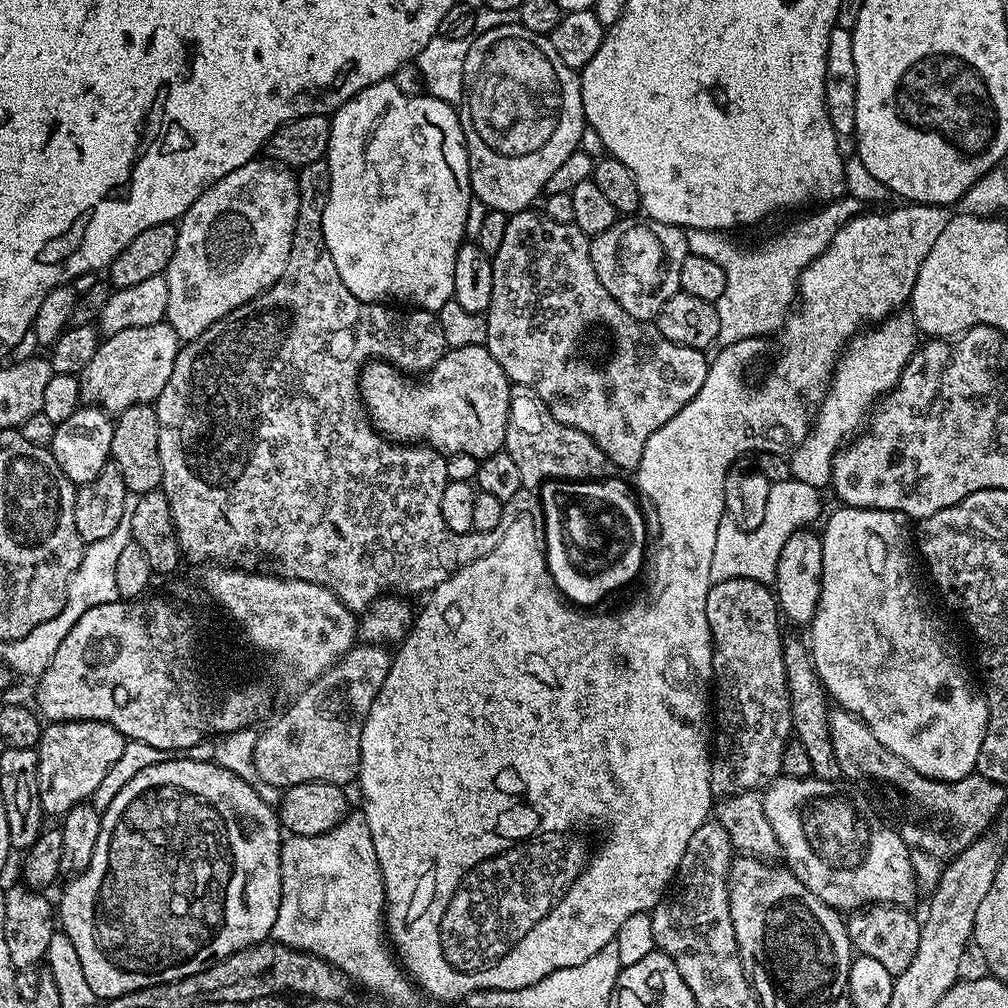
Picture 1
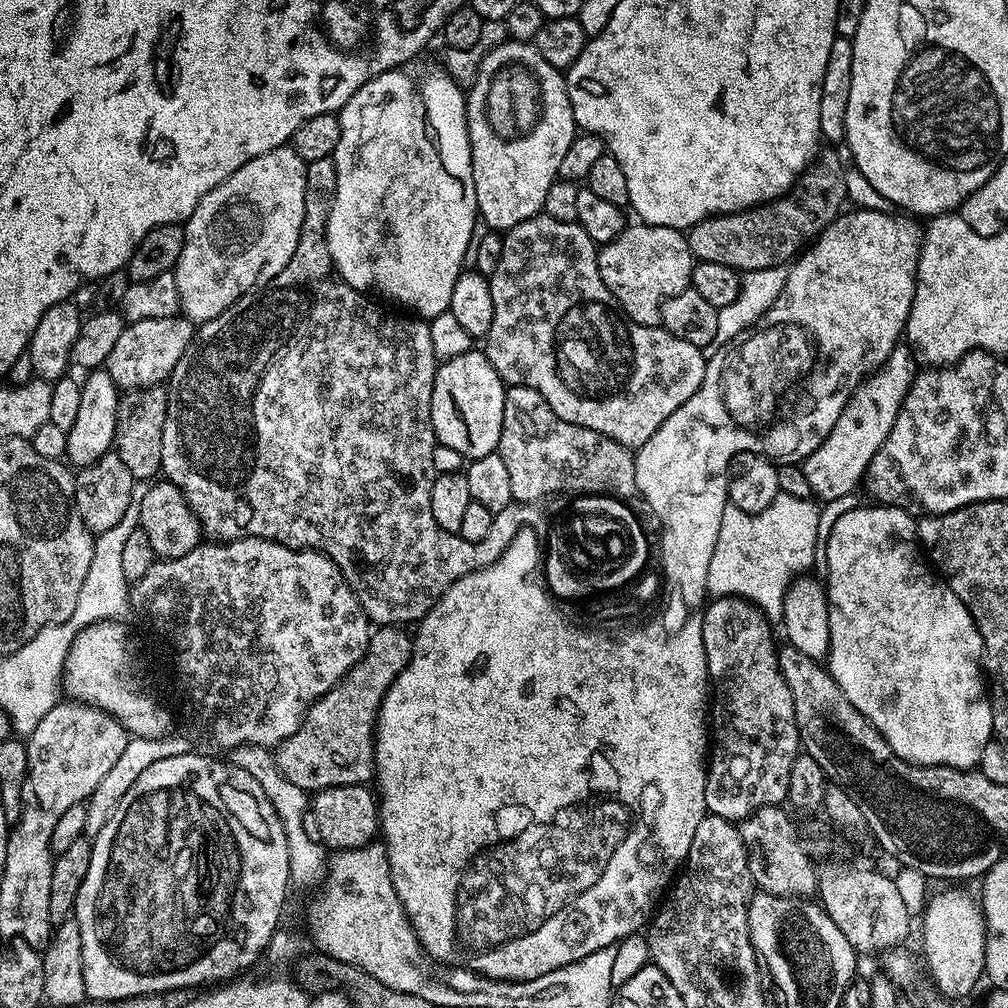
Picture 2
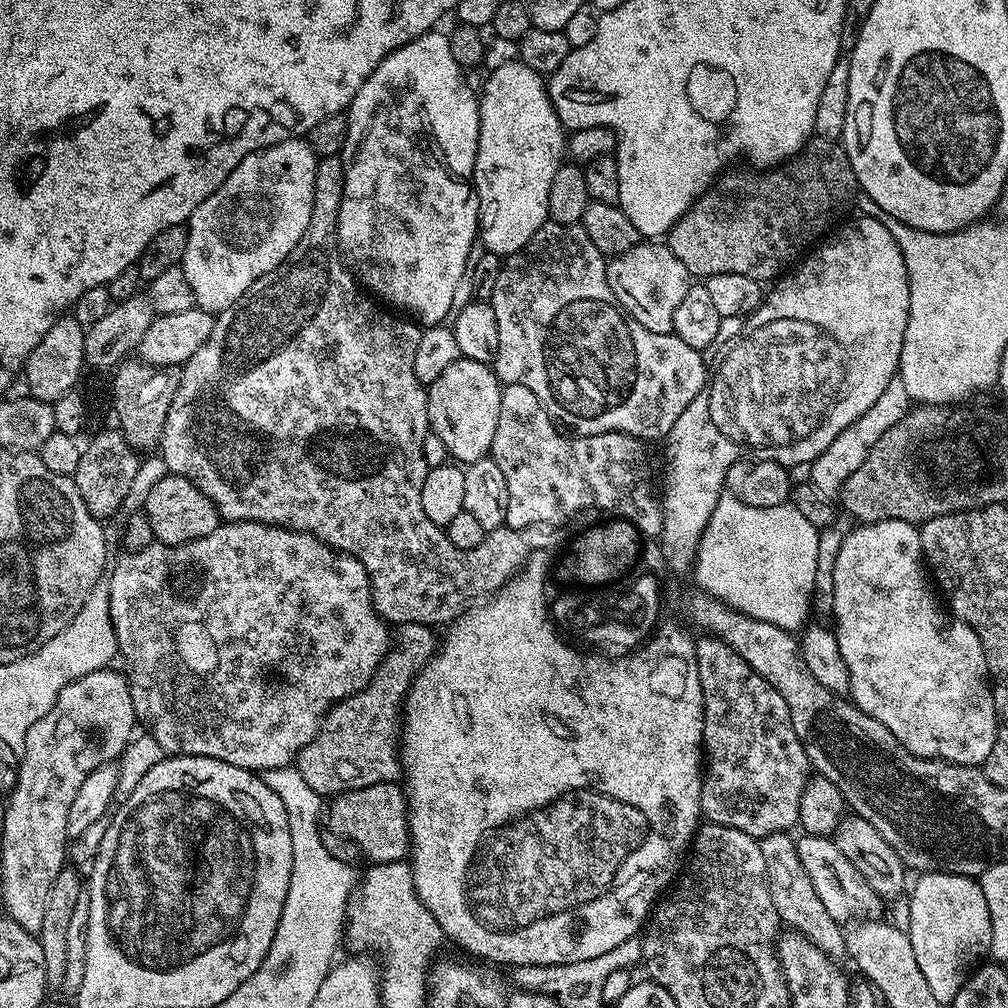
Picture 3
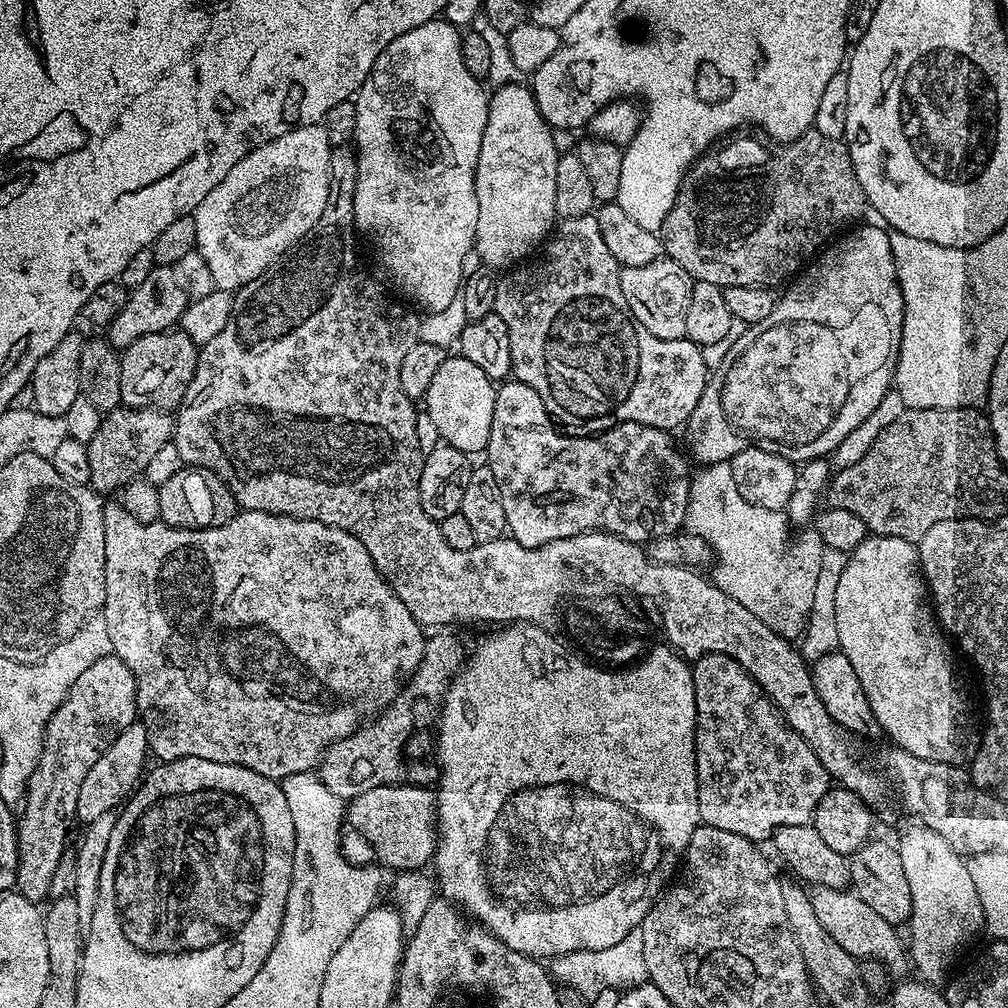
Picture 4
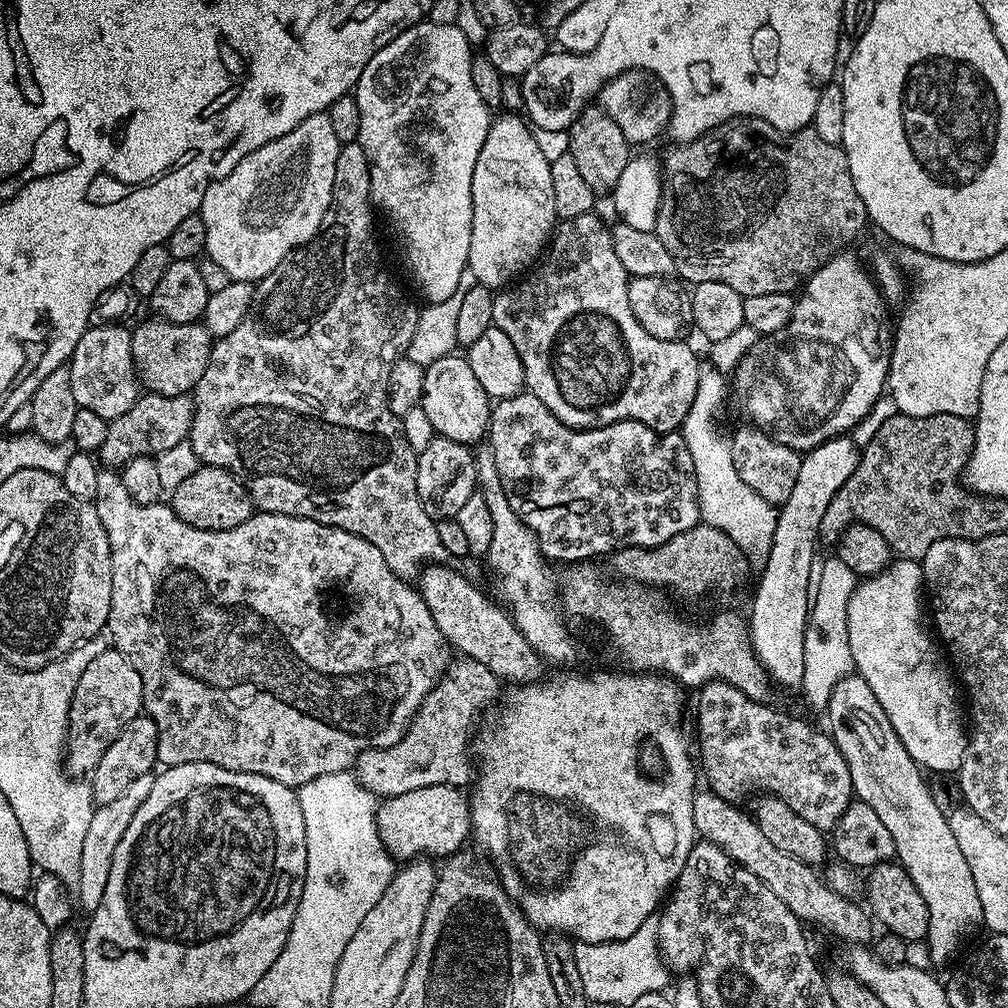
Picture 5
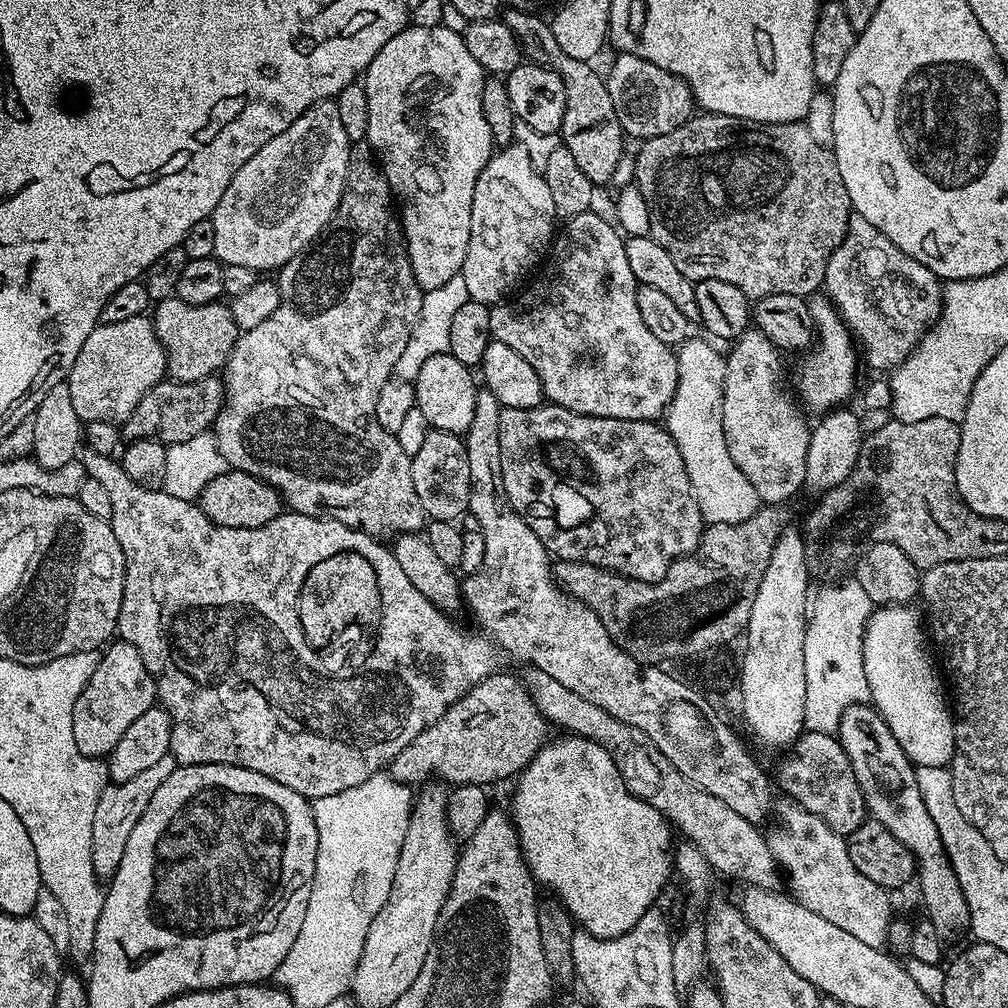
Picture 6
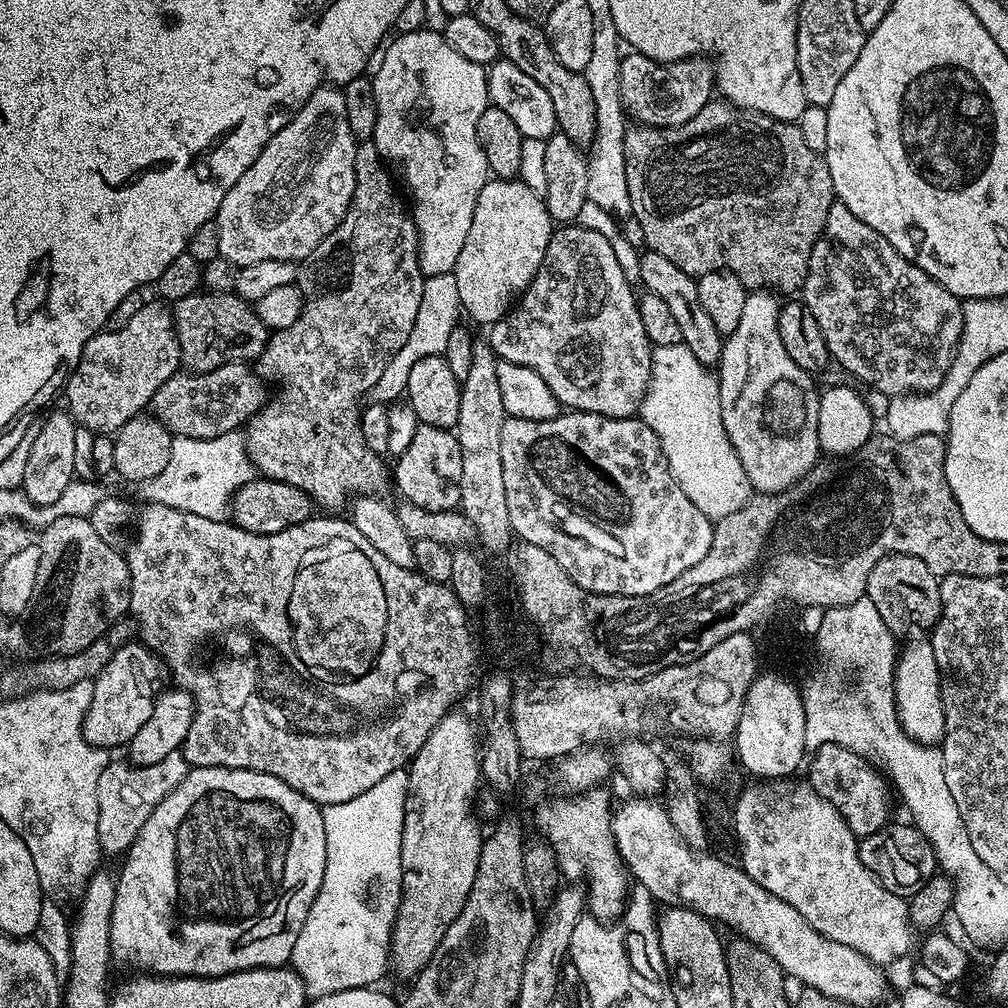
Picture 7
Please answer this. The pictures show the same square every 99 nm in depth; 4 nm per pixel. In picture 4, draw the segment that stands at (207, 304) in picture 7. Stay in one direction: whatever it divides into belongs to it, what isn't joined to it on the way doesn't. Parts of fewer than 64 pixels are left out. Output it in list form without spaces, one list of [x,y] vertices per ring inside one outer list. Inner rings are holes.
[[[182,330],[146,334],[119,353],[120,398],[129,408],[175,410],[196,369],[198,345]]]

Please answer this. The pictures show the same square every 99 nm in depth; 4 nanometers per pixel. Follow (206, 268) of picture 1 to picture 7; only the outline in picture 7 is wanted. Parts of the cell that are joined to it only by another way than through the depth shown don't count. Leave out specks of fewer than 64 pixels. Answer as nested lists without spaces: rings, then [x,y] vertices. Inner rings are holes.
[[[321,86],[313,96],[289,120],[270,142],[254,158],[254,162],[230,186],[222,206],[217,210],[214,221],[218,228],[218,246],[220,255],[229,260],[237,269],[250,266],[251,263],[271,259],[299,262],[305,260],[342,222],[354,194],[354,154],[357,140],[350,134],[350,122],[346,122],[346,102],[343,91],[336,86]]]

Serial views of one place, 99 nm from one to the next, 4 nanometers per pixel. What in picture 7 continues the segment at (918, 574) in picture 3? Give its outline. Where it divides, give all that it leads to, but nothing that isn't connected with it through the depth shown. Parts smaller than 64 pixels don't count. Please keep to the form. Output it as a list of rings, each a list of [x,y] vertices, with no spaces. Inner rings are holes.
[[[931,639],[916,640],[899,649],[892,673],[892,693],[896,695],[896,713],[904,733],[919,744],[939,745],[944,739],[944,711],[940,671]]]

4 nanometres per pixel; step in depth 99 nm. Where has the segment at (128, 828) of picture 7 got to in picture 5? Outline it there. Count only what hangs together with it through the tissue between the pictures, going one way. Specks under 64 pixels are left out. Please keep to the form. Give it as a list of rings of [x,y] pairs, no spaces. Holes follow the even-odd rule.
[[[152,772],[141,774],[127,788],[126,794],[114,798],[114,802],[99,805],[94,818],[90,818],[90,827],[82,845],[80,877],[74,887],[79,907],[81,904],[85,908],[85,913],[90,914],[96,909],[98,902],[102,902],[102,894],[106,894],[106,882],[110,878],[110,862],[114,858],[114,850],[117,849],[118,842],[122,842],[122,834],[126,834],[126,826],[130,826],[130,818],[134,818],[138,806],[142,806],[142,802],[146,802],[146,797],[150,795],[155,781],[155,775]]]

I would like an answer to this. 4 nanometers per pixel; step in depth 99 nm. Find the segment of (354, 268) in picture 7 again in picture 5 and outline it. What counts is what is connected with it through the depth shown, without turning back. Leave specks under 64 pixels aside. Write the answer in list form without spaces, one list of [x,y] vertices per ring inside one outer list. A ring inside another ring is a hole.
[[[357,142],[354,144],[341,144],[340,153],[338,154],[338,166],[334,166],[334,186],[332,187],[332,207],[328,213],[327,223],[316,233],[316,236],[308,243],[303,244],[301,248],[292,249],[292,253],[286,258],[282,258],[280,265],[270,274],[266,274],[255,285],[256,301],[251,312],[246,314],[246,318],[242,318],[242,322],[238,322],[238,326],[234,326],[234,330],[230,330],[230,334],[219,337],[213,343],[212,353],[210,354],[210,362],[206,366],[206,374],[202,374],[202,378],[196,383],[194,389],[194,418],[192,419],[192,429],[188,432],[187,443],[191,444],[197,461],[201,465],[211,466],[213,468],[226,468],[229,472],[239,476],[244,481],[244,487],[252,496],[252,503],[261,512],[273,512],[274,514],[282,514],[283,516],[301,516],[307,520],[313,520],[319,524],[333,524],[336,528],[341,528],[347,532],[353,532],[355,536],[366,538],[366,542],[370,542],[374,546],[378,546],[378,550],[382,550],[382,558],[386,558],[386,566],[390,566],[390,570],[394,570],[394,574],[398,574],[402,579],[411,581],[413,578],[419,577],[420,569],[433,563],[444,562],[449,559],[446,546],[442,546],[442,542],[438,538],[438,530],[436,529],[436,520],[429,512],[424,509],[420,501],[420,495],[416,489],[416,479],[418,478],[418,466],[416,465],[416,457],[418,453],[412,449],[410,442],[406,442],[406,434],[401,417],[395,416],[388,405],[388,379],[390,378],[390,370],[401,359],[402,353],[407,349],[410,338],[414,338],[414,330],[416,323],[420,317],[417,305],[412,305],[410,301],[404,297],[404,292],[398,285],[392,281],[390,273],[384,269],[384,260],[380,257],[380,248],[376,245],[376,228],[372,225],[372,216],[374,217],[374,205],[372,203],[372,195],[370,194],[370,166],[366,158],[366,150],[362,150],[362,146]]]

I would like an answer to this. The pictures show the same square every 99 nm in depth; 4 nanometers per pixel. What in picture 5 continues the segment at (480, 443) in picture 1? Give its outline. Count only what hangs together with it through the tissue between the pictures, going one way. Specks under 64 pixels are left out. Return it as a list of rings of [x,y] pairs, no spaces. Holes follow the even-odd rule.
[[[453,354],[427,365],[422,390],[424,393],[419,407],[426,410],[426,418],[430,418],[430,426],[434,426],[436,435],[469,446],[479,445],[485,439],[488,420],[492,417],[492,404],[486,390],[482,390],[474,370],[470,370],[467,358]]]

